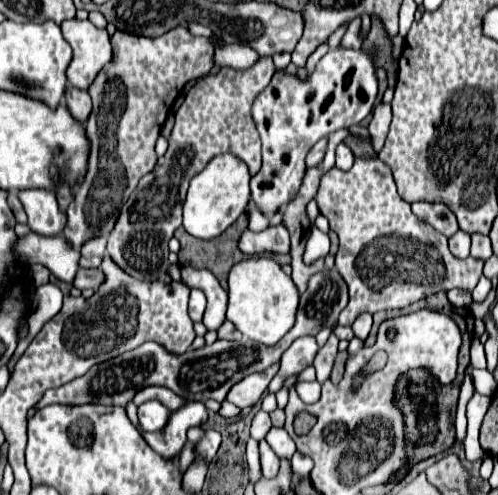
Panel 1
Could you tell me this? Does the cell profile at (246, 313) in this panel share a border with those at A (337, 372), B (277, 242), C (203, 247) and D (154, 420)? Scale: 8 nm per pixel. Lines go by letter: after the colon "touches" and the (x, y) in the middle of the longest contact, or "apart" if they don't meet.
A: apart
B: touches (258, 255)
C: touches (230, 270)
D: apart

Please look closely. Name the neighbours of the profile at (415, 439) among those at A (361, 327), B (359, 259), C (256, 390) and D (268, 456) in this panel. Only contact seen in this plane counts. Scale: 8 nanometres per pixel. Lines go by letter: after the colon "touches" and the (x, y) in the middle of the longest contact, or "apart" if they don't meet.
A: touches (370, 328)
B: touches (410, 304)
C: apart
D: apart

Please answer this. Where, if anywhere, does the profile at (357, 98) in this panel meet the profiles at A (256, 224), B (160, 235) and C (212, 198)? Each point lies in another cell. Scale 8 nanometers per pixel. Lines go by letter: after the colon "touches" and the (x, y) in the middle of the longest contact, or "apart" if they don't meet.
A: touches (258, 209)
B: touches (255, 124)
C: touches (249, 188)

